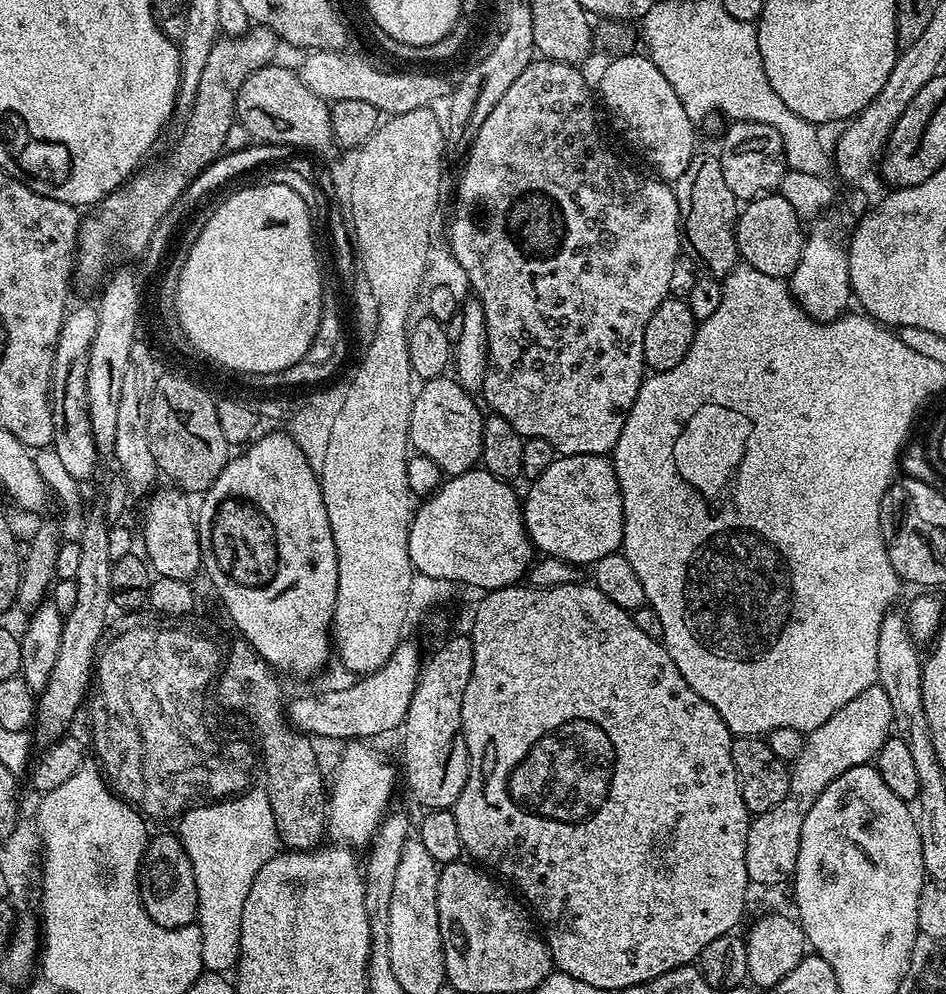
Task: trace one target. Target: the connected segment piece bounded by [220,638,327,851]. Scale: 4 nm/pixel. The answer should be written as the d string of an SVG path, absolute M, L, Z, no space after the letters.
M243 638L234 639L235 652L224 674L220 694L224 701L237 700L252 716L258 716L260 760L266 766L266 778L262 781L274 813L275 829L280 843L291 851L311 851L321 845L327 829L326 782L322 780L320 762L313 746L313 739L297 731L291 723L280 717L277 704L276 680L268 668L249 652L251 644Z

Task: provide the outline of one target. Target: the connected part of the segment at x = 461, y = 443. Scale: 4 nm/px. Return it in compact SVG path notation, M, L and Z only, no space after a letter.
M445 374L425 380L412 397L409 445L419 455L430 458L440 468L445 477L451 478L471 472L481 463L482 434L484 433L485 413L480 413L481 405L476 405L477 397L468 392L451 375Z

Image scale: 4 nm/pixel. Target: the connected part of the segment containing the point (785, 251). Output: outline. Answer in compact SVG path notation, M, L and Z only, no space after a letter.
M765 194L747 201L736 218L736 251L739 259L754 266L754 270L762 270L762 274L791 277L802 258L806 239L805 229L800 229L800 223L802 217L779 194Z

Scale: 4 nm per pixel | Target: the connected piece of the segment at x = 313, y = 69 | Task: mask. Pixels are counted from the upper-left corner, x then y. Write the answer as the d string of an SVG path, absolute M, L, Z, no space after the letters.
M312 50L307 53L304 65L298 68L302 82L318 94L318 98L329 102L354 98L357 102L370 102L385 117L406 114L407 108L423 104L434 96L440 96L448 88L441 80L425 79L421 70L416 76L397 76L394 70L383 72L367 64L360 56L351 56L348 50L339 52L321 52Z

